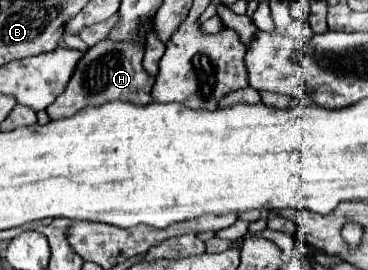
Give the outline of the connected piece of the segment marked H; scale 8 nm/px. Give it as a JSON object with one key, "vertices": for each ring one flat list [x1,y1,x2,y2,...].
{"vertices":[[134,40,98,42,96,46,88,48,88,52,76,64,76,70,74,70,66,90,46,108,50,120,74,116,76,112,80,112,86,106,102,106,112,100,122,100,122,102,130,102,136,106,148,104,154,78,150,78,142,68,144,50,146,50,146,46,134,44]]}

